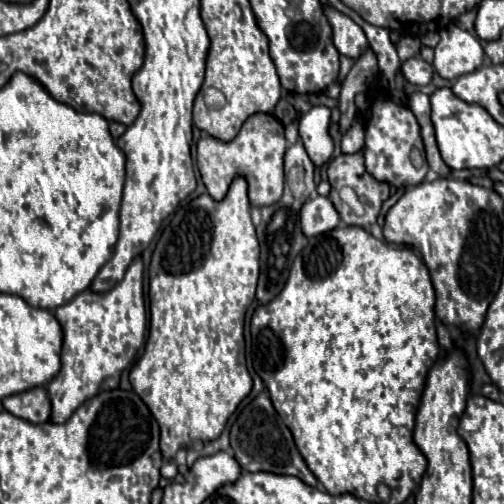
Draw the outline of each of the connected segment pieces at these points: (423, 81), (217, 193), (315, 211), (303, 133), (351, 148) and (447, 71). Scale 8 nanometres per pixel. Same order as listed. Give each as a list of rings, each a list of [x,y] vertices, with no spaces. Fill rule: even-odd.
[[[410,57],[402,63],[400,67],[404,79],[416,87],[422,87],[422,85],[428,85],[432,75],[434,75],[434,69],[430,63],[426,63],[422,57]]]
[[[258,113],[258,115],[252,115],[242,125],[240,133],[228,143],[222,143],[222,141],[212,139],[212,137],[202,137],[198,141],[198,149],[196,149],[196,163],[198,163],[200,177],[202,177],[202,181],[204,181],[206,189],[208,189],[208,195],[214,201],[222,201],[226,197],[228,187],[236,177],[244,177],[248,181],[250,205],[252,207],[268,207],[268,205],[272,205],[272,203],[276,203],[280,199],[282,189],[284,189],[284,151],[286,149],[288,149],[288,141],[284,137],[284,125],[274,115]]]
[[[318,195],[314,199],[308,199],[300,209],[300,225],[306,237],[332,231],[334,227],[338,227],[338,223],[340,215],[328,197]]]
[[[312,107],[298,121],[300,139],[304,149],[308,151],[314,165],[324,165],[334,151],[334,141],[330,137],[330,109],[328,107]]]
[[[354,123],[346,135],[342,137],[342,153],[356,153],[364,147],[364,139],[366,139],[366,131],[360,123]]]
[[[448,25],[440,31],[440,43],[434,49],[434,69],[442,79],[456,79],[472,73],[484,63],[482,43],[458,25]]]

